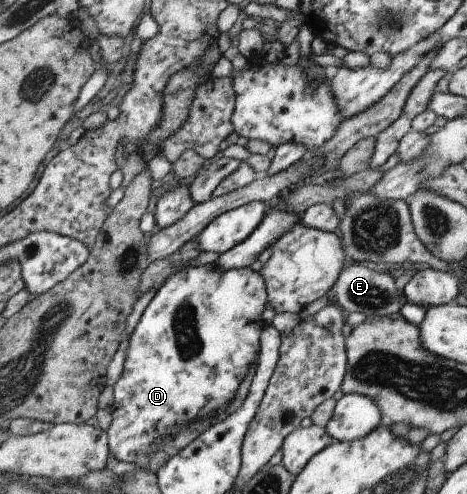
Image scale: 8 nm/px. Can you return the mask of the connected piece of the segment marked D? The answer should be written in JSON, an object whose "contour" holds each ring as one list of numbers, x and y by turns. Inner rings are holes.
{"contour":[[213,262,188,266,171,274,156,289,130,333,121,375,112,385,113,419,106,434,108,448,119,464,154,474,172,455,216,423,219,417,214,419,214,412,226,408,249,366,256,363,260,331,265,326,261,319,265,303,263,278,249,266,227,271,218,270],[187,421,189,425,181,433,167,434]]}

